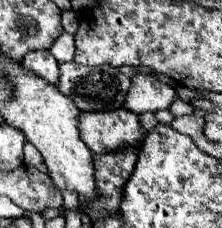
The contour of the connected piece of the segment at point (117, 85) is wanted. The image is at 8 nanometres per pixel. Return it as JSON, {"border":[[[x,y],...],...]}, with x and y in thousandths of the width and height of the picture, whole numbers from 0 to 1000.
{"border":[[[342,272],[270,281],[261,395],[306,421],[360,491],[486,491],[550,474],[568,456],[568,404],[586,386],[586,342],[568,342],[514,289],[378,289]]]}

